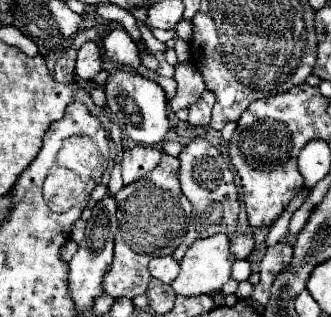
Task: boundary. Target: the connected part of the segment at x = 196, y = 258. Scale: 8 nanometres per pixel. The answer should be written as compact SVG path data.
M214 234L210 238L198 238L184 254L180 262L180 274L172 282L172 288L178 296L200 296L200 294L210 294L214 290L220 290L228 278L230 278L230 268L232 268L232 252L230 252L230 240L226 234Z

